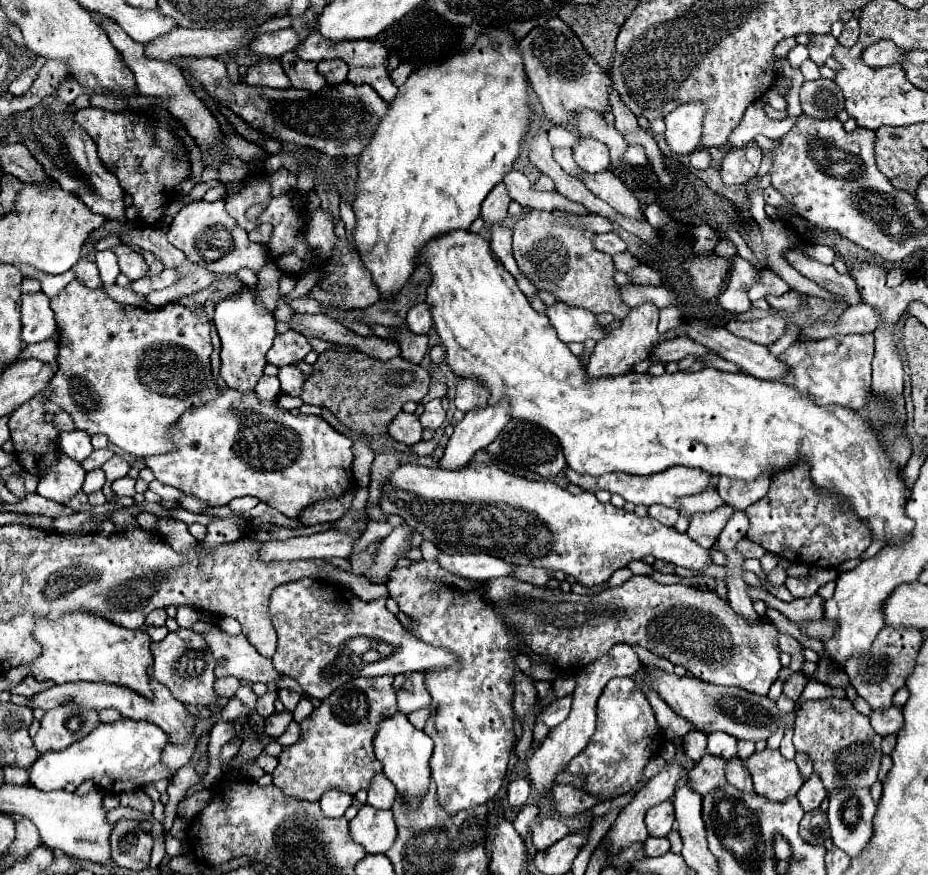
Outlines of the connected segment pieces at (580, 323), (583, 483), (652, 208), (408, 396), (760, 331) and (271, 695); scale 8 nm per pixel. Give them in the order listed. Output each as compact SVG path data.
M557 302L553 306L547 306L547 316L557 330L557 336L561 342L585 342L585 340L601 340L607 336L607 330L599 326L597 318L589 310L573 308L563 302Z
M569 466L565 468L565 476L571 484L587 490L587 492L597 492L597 490L609 490L611 494L619 494L623 496L627 502L633 502L633 504L645 504L645 506L653 506L653 504L663 504L663 506L671 506L671 508L679 508L677 500L681 496L691 496L691 494L697 494L701 490L705 490L709 484L713 484L715 480L707 474L707 472L701 472L699 468L685 468L685 466L673 466L661 474L653 474L653 476L629 476L629 474L623 474L623 472L613 472L609 476L589 476L589 474L577 474L573 472Z
M649 204L649 206L645 208L643 214L645 214L645 220L647 220L653 228L657 228L657 230L663 228L663 226L671 220L671 218L669 218L657 204Z
M331 348L321 352L313 364L313 372L305 380L301 400L305 404L331 410L351 432L377 440L387 434L391 420L402 411L405 402L423 400L429 390L429 380L429 372L423 366L411 364L403 358L381 362L361 352L341 352Z
M769 314L767 318L753 322L729 322L725 328L739 338L747 338L751 342L771 346L785 332L785 326L787 326L785 314Z
M267 692L265 696L261 696L261 698L257 700L257 714L263 716L263 718L269 718L269 716L275 712L275 708L273 708L275 698L277 698L275 692Z

